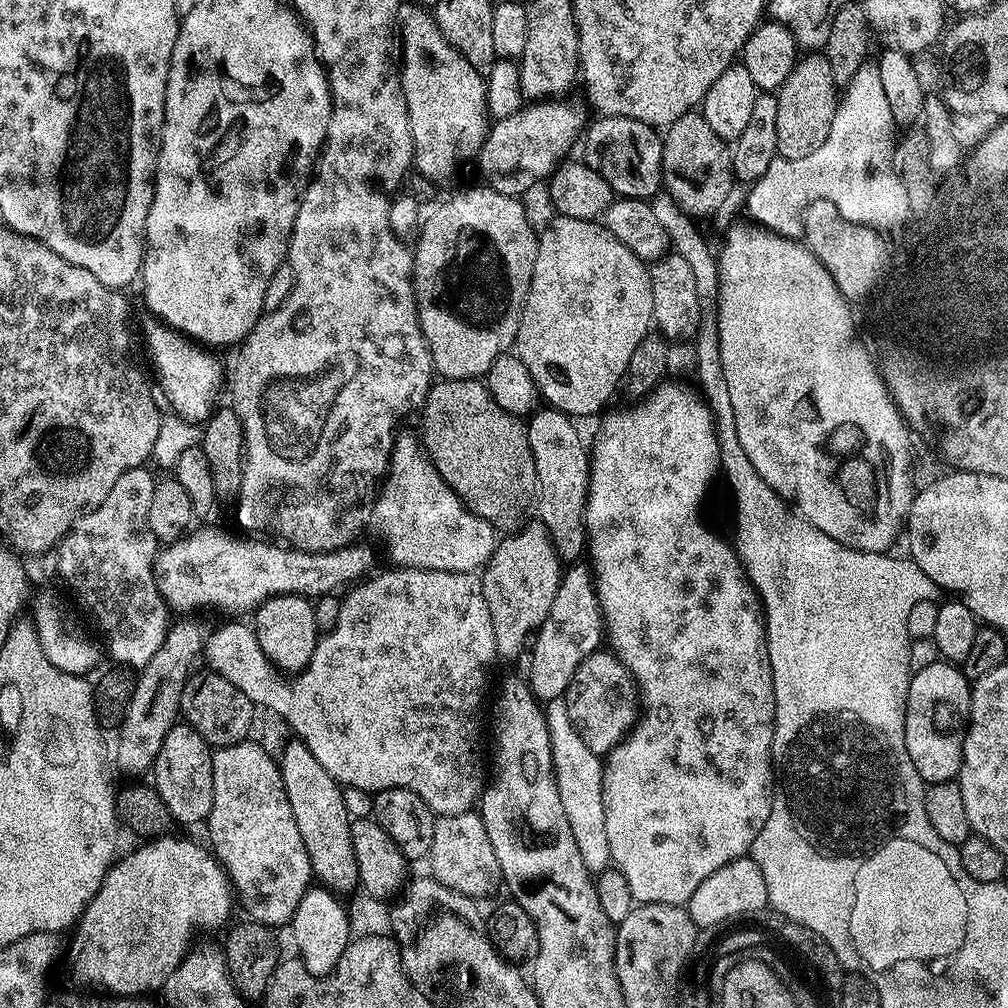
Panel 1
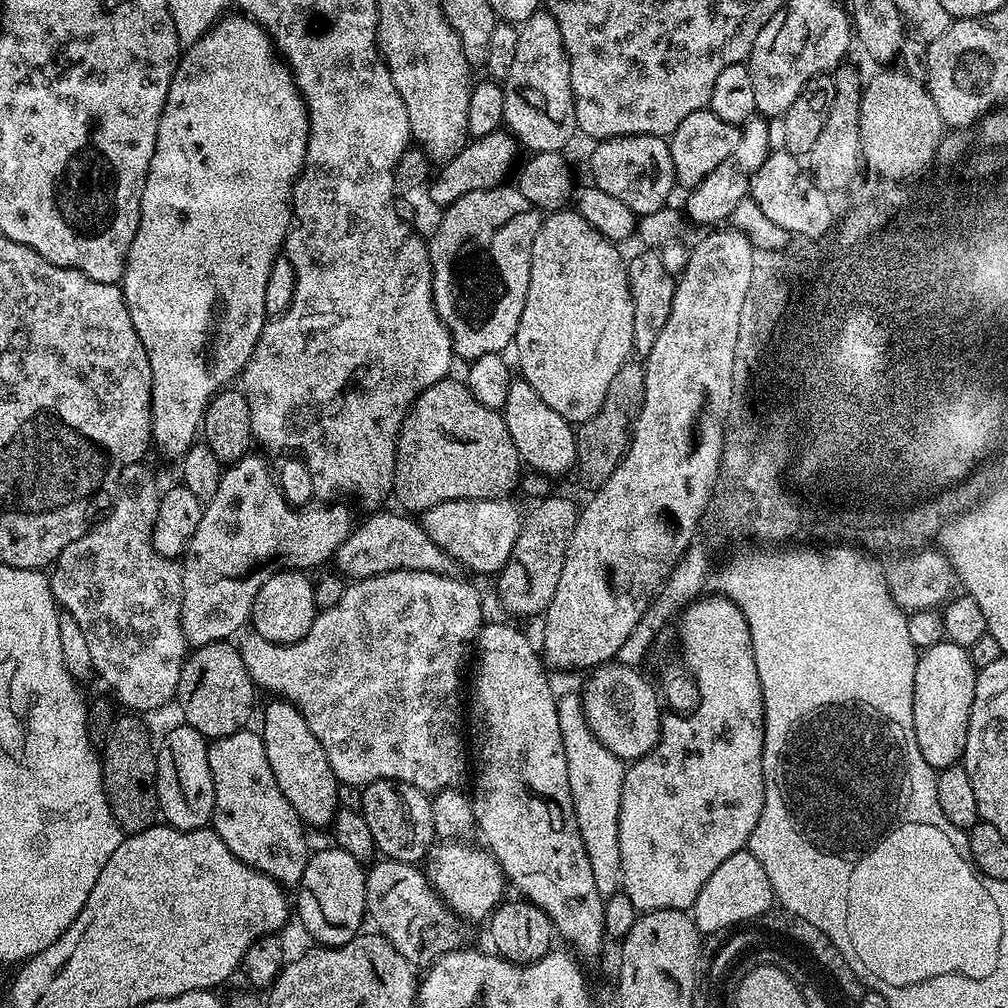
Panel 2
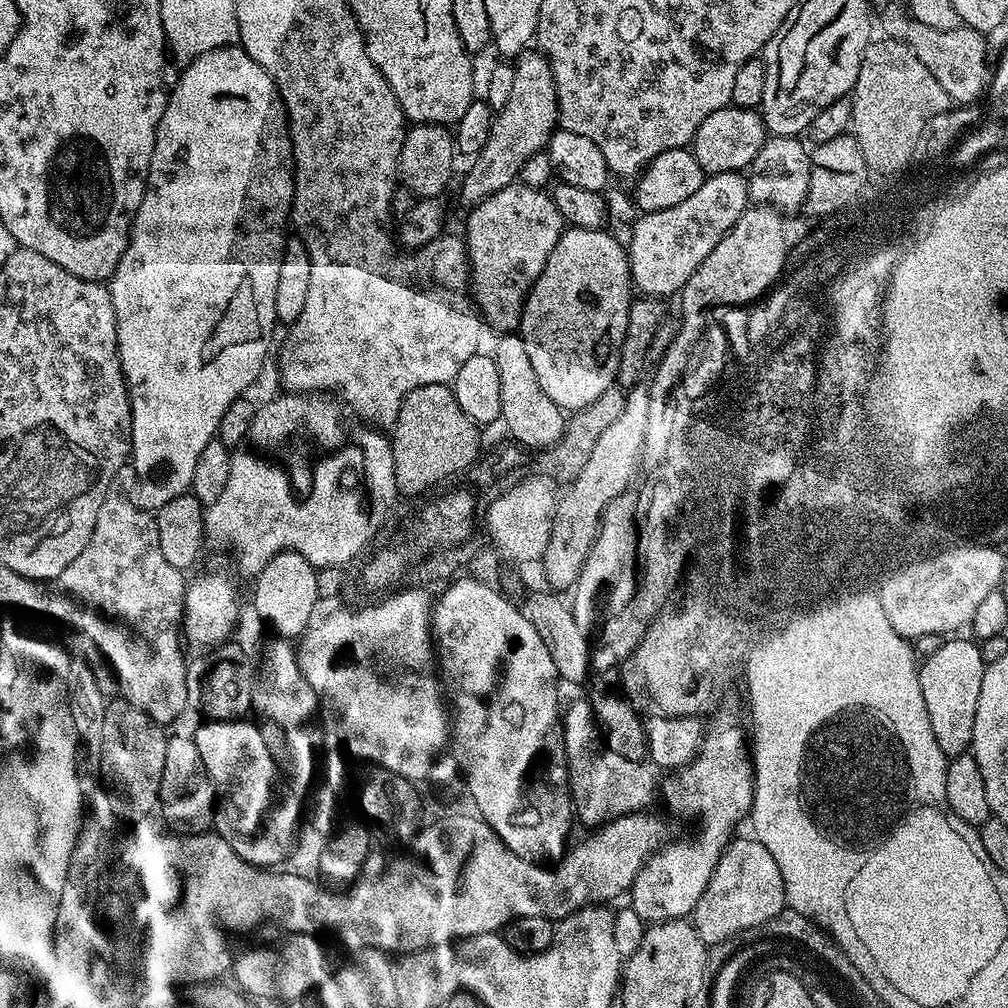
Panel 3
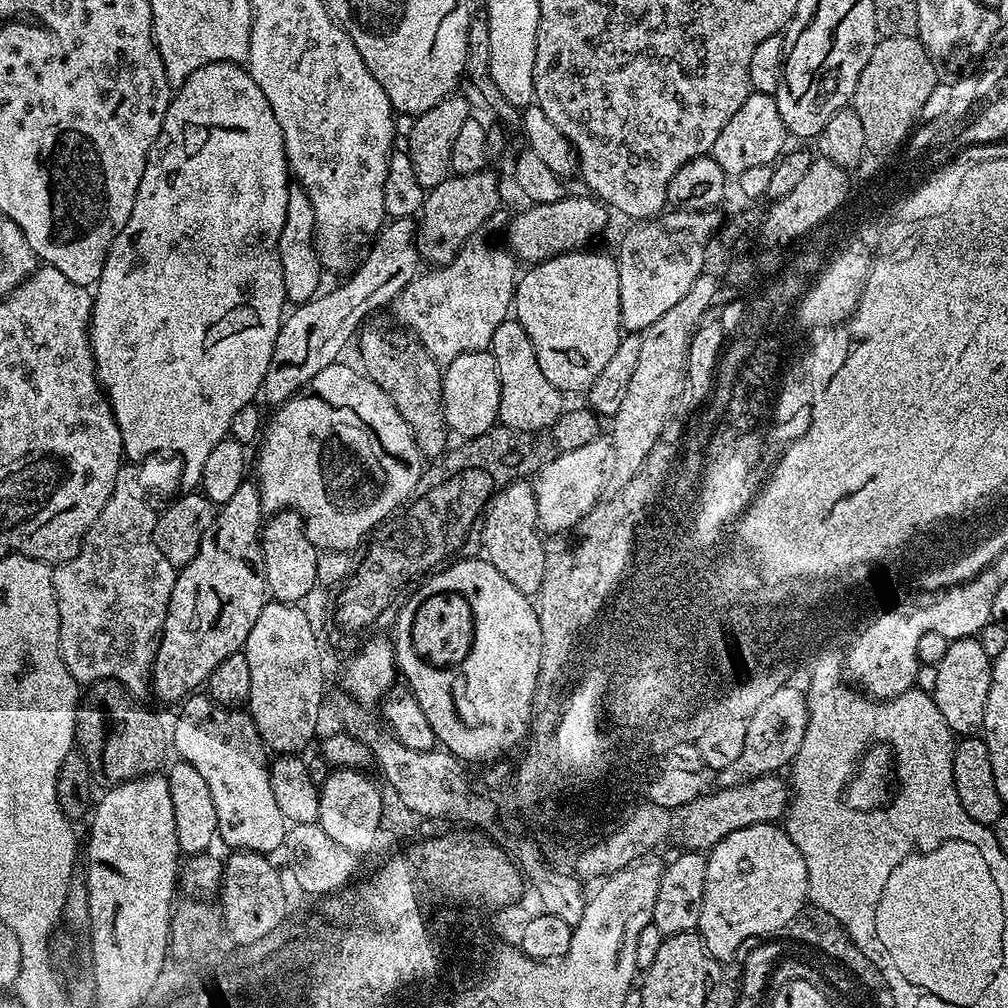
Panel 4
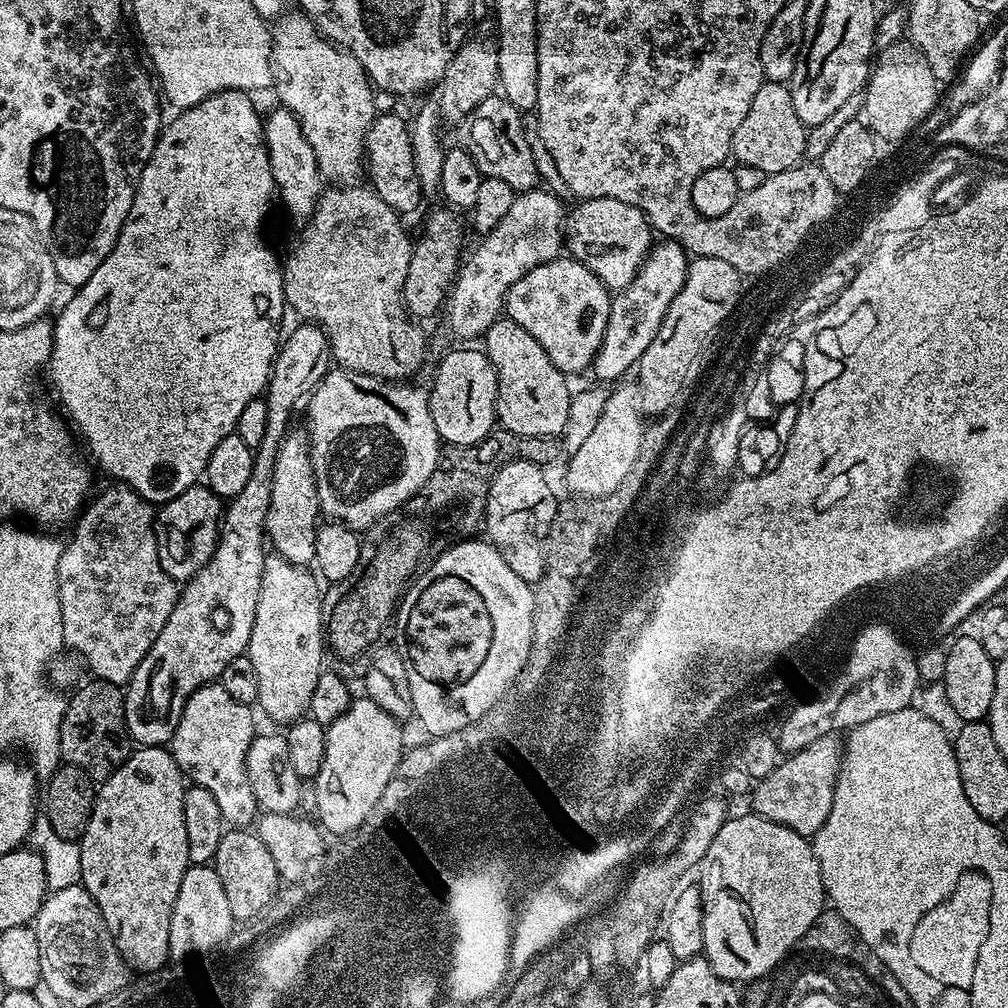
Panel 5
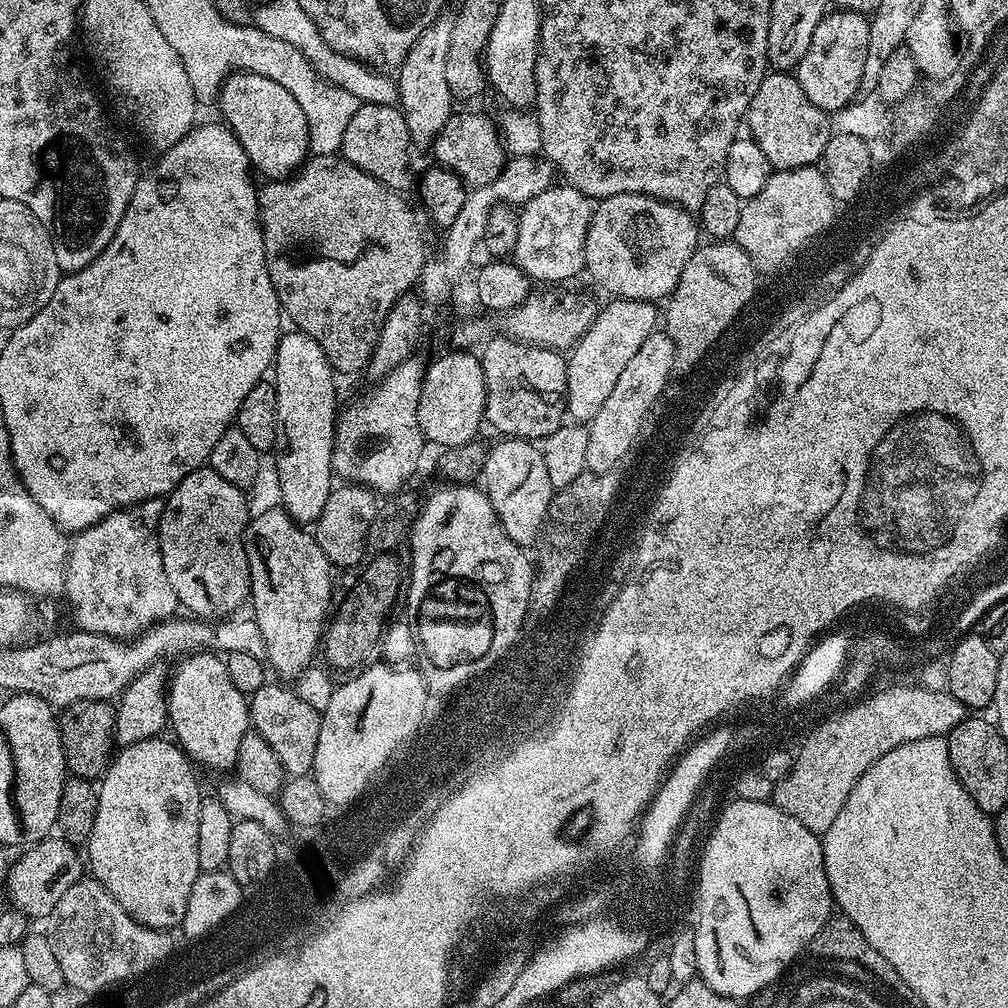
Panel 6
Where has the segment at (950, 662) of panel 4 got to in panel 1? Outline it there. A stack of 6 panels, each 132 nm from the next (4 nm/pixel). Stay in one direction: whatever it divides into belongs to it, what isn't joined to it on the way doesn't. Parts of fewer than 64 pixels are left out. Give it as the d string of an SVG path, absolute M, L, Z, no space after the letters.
M936 658L933 664L911 673L906 698L906 750L910 754L910 762L914 762L914 770L923 778L925 785L956 780L960 775L962 758L964 757L964 739L968 733L968 719L972 709L972 684L955 663L943 658Z

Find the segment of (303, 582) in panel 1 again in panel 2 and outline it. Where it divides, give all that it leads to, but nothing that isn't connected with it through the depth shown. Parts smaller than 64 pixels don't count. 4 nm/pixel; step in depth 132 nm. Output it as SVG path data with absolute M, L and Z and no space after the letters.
M376 512L369 520L362 521L357 528L355 525L349 531L334 557L334 564L341 568L339 571L345 577L352 576L348 578L353 581L365 580L367 576L381 576L387 572L433 572L443 576L453 575L458 568L456 560L450 558L446 550L438 547L424 533L419 523L414 524L407 520L407 515L396 512Z

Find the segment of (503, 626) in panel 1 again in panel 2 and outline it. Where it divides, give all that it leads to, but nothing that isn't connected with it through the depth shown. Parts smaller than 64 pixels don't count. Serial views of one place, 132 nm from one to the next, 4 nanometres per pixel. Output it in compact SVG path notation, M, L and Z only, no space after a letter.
M548 496L529 516L523 517L514 550L495 577L500 600L510 615L539 617L547 612L550 598L558 590L558 578L562 578L562 562L577 515L578 504L574 501L564 496Z

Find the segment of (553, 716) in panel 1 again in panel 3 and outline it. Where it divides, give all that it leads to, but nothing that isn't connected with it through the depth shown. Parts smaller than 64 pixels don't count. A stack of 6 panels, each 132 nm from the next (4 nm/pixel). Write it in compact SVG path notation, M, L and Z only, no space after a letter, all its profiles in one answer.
M587 699L576 700L562 712L562 731L564 733L564 754L568 758L568 786L572 794L572 806L577 821L591 826L608 824L614 818L631 812L642 812L649 807L652 799L657 799L658 789L662 784L662 772L655 764L644 760L631 760L616 754L607 747L597 728L592 705Z

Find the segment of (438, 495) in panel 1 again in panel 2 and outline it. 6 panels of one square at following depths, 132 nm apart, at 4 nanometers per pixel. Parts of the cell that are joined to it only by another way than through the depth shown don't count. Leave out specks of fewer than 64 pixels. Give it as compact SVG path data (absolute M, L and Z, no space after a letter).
M508 498L499 500L447 500L441 504L436 504L423 513L422 527L424 533L438 547L446 550L446 554L450 554L450 558L454 558L461 569L469 568L472 572L496 574L510 558L522 523L521 513L516 513L516 508L510 501L511 499Z

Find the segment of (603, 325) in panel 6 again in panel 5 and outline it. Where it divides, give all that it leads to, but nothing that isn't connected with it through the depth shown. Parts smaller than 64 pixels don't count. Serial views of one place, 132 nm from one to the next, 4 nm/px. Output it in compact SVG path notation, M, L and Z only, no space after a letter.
M664 238L649 248L636 277L612 296L602 346L592 360L591 371L596 372L600 379L597 381L619 381L624 378L619 376L626 375L631 368L633 371L639 365L642 354L646 354L646 346L650 346L658 326L662 326L662 318L666 318L666 310L670 310L670 302L674 302L674 294L682 290L689 263L689 253L675 240Z

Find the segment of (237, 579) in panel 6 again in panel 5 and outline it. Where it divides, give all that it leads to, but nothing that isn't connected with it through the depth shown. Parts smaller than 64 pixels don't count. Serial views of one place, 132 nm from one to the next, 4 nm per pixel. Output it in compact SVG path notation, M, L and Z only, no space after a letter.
M193 486L178 494L172 500L167 500L156 513L156 545L158 558L162 562L162 570L170 574L177 582L187 582L192 579L216 549L216 540L220 536L222 519L222 500L212 493L207 486Z

